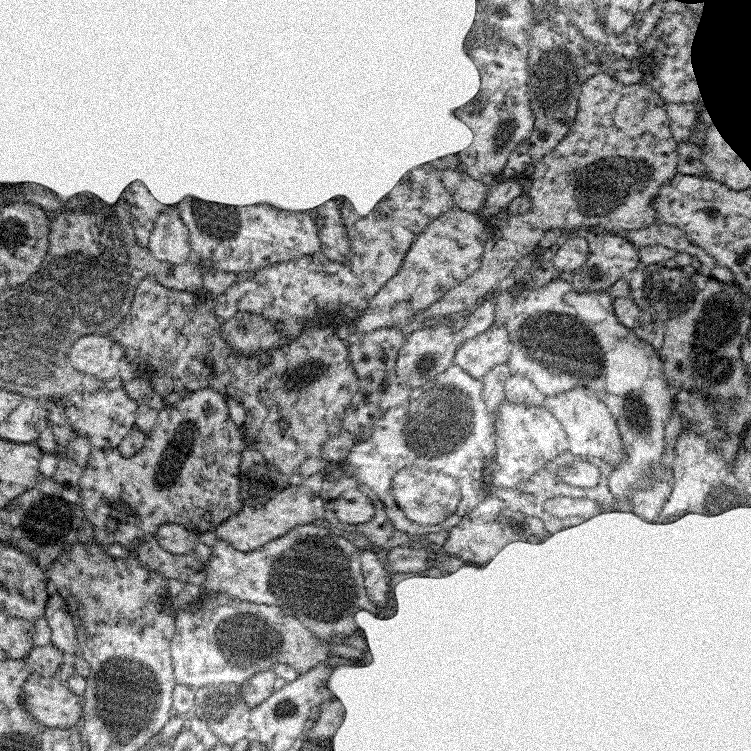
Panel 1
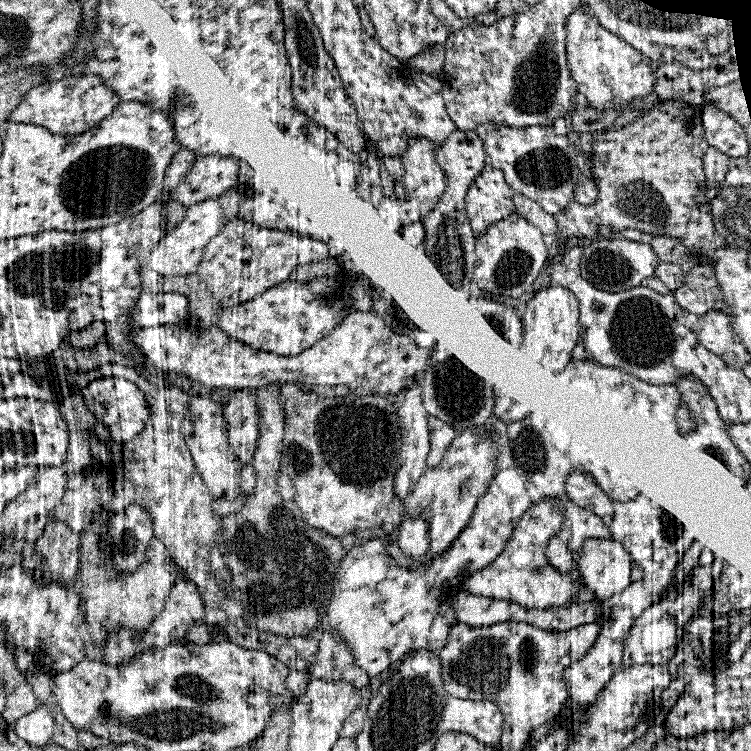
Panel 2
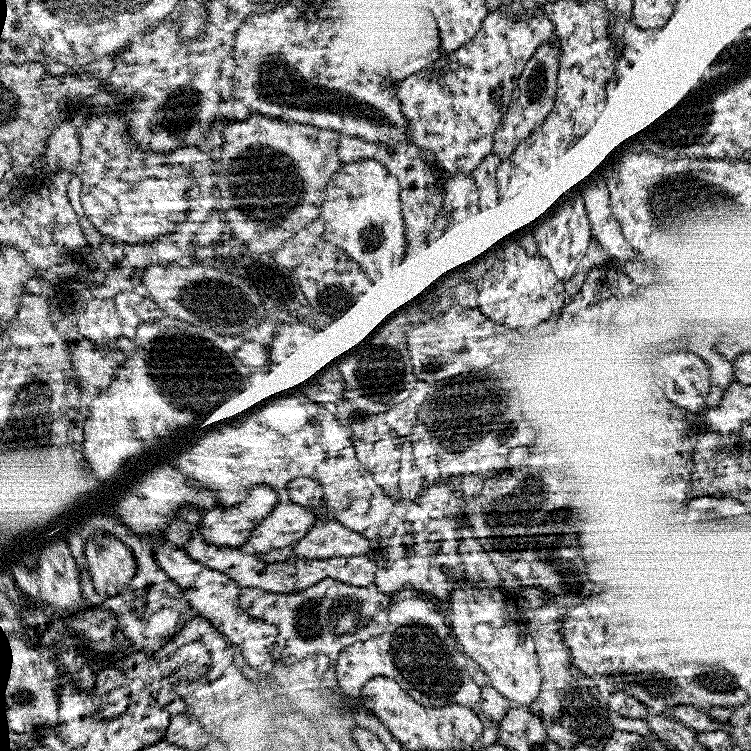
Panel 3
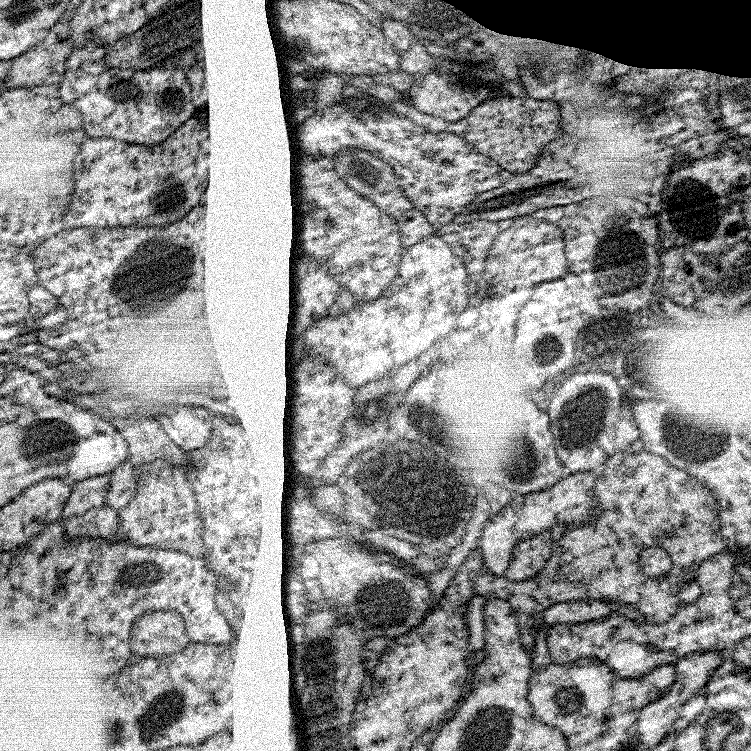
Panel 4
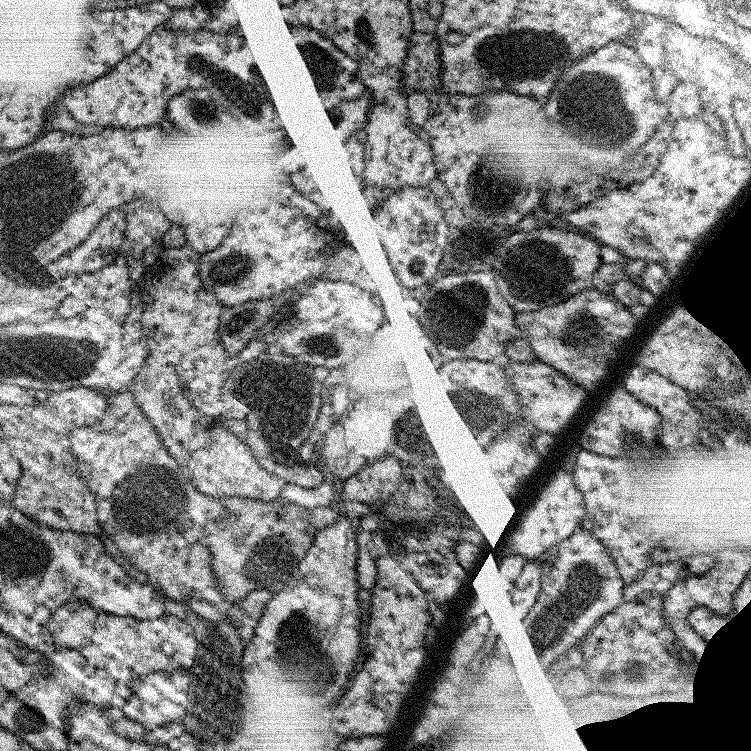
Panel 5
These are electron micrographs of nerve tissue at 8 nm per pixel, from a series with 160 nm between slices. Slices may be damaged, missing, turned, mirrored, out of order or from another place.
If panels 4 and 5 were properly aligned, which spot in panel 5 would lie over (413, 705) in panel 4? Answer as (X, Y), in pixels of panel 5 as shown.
(309, 672)

